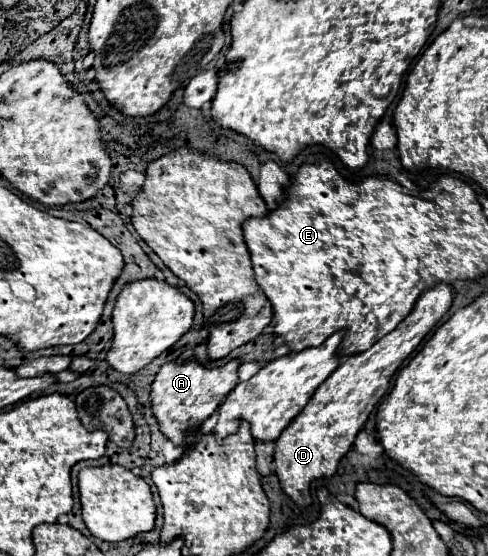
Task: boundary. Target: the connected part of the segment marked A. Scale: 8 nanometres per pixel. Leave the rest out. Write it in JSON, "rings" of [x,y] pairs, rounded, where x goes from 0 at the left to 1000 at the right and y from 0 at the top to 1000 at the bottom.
{"rings":[[[402,646],[340,649],[311,689],[311,739],[324,754],[328,775],[357,797],[381,800],[381,775],[414,764],[459,721],[459,714],[488,692],[492,646],[475,646],[455,660],[422,660]]]}

